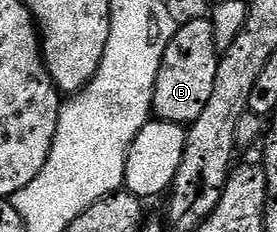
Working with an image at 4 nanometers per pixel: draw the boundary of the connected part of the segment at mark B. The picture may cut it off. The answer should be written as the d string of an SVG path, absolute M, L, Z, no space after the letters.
M207 17L192 18L189 22L181 21L176 28L176 35L170 40L166 52L162 56L162 64L158 68L158 80L152 93L152 114L161 122L173 122L182 127L191 126L206 109L214 88L214 76L218 76L220 54L214 44L214 28Z

